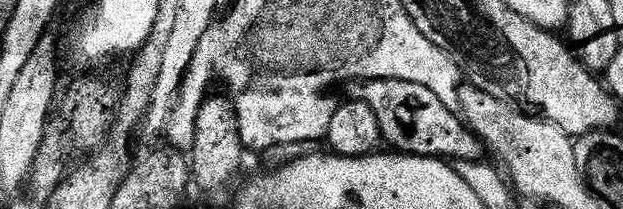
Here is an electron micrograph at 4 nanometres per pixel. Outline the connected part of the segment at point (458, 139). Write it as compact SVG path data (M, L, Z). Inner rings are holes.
M364 80L362 83L352 83L350 88L350 99L363 100L365 106L369 106L369 110L373 110L382 143L384 145L392 144L395 147L392 149L396 153L442 158L447 162L456 162L455 160L475 162L480 159L481 144L475 133L465 126L464 121L448 105L441 102L441 98L437 98L437 94L433 94L433 90L429 90L425 86L417 86L417 82L405 82L404 80Z

